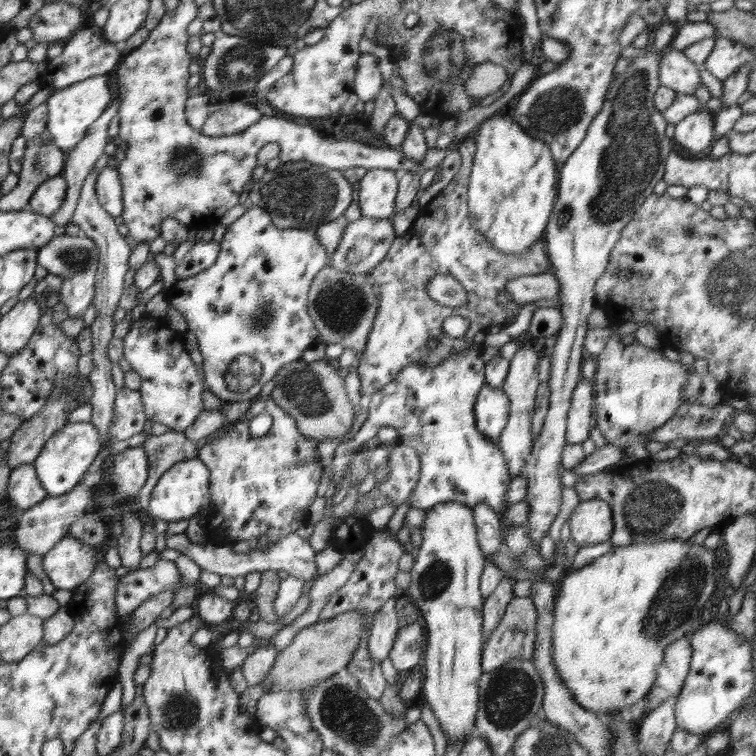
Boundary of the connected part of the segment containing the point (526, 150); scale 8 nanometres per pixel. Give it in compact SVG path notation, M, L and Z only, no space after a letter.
M510 116L488 117L471 136L477 147L467 186L470 222L496 250L514 257L522 256L545 234L549 216L557 199L559 165L553 161L548 145L526 133L526 130Z

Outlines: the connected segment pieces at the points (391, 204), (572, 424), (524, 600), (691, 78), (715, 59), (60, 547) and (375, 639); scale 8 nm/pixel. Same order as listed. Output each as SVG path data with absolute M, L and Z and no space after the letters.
M383 168L367 170L359 184L358 203L362 217L390 218L394 214L399 185L396 171Z
M583 378L571 396L567 414L566 442L583 443L594 427L594 395L592 384Z
M515 597L507 605L504 616L500 619L494 632L489 634L489 639L484 645L481 662L484 673L492 672L516 658L532 660L535 639L537 638L537 616L536 606L529 597Z
M670 49L660 60L658 80L662 86L682 94L694 93L700 81L700 66L691 62L682 51Z
M716 36L714 49L702 66L706 67L714 78L724 81L745 65L755 66L754 52L744 48L740 42Z
M67 535L43 557L44 572L54 588L75 591L92 576L97 565L97 548Z
M394 597L386 600L377 611L364 642L368 645L369 657L379 663L389 656L399 631L395 608L397 600Z

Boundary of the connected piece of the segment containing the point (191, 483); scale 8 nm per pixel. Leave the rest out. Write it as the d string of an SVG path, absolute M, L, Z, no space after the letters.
M198 459L182 461L164 472L150 496L148 514L153 520L182 521L194 517L201 510L204 495L209 493L209 471Z

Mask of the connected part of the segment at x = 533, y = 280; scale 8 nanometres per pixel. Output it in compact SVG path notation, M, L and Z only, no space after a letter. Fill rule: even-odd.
M552 268L544 274L528 275L508 282L506 292L511 300L517 304L539 301L542 299L553 301L559 291L559 280Z

